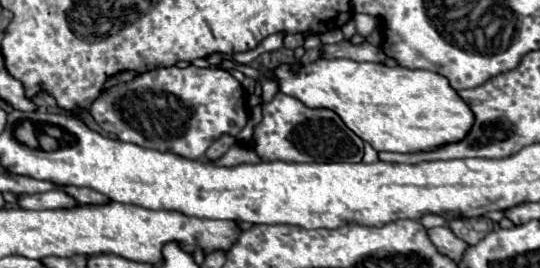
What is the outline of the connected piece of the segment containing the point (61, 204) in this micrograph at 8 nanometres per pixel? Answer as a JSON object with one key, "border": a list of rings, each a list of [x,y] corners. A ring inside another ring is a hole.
{"border":[[[50,190],[44,194],[20,194],[18,206],[26,210],[54,210],[54,208],[72,208],[78,202],[64,194],[62,190]]]}

